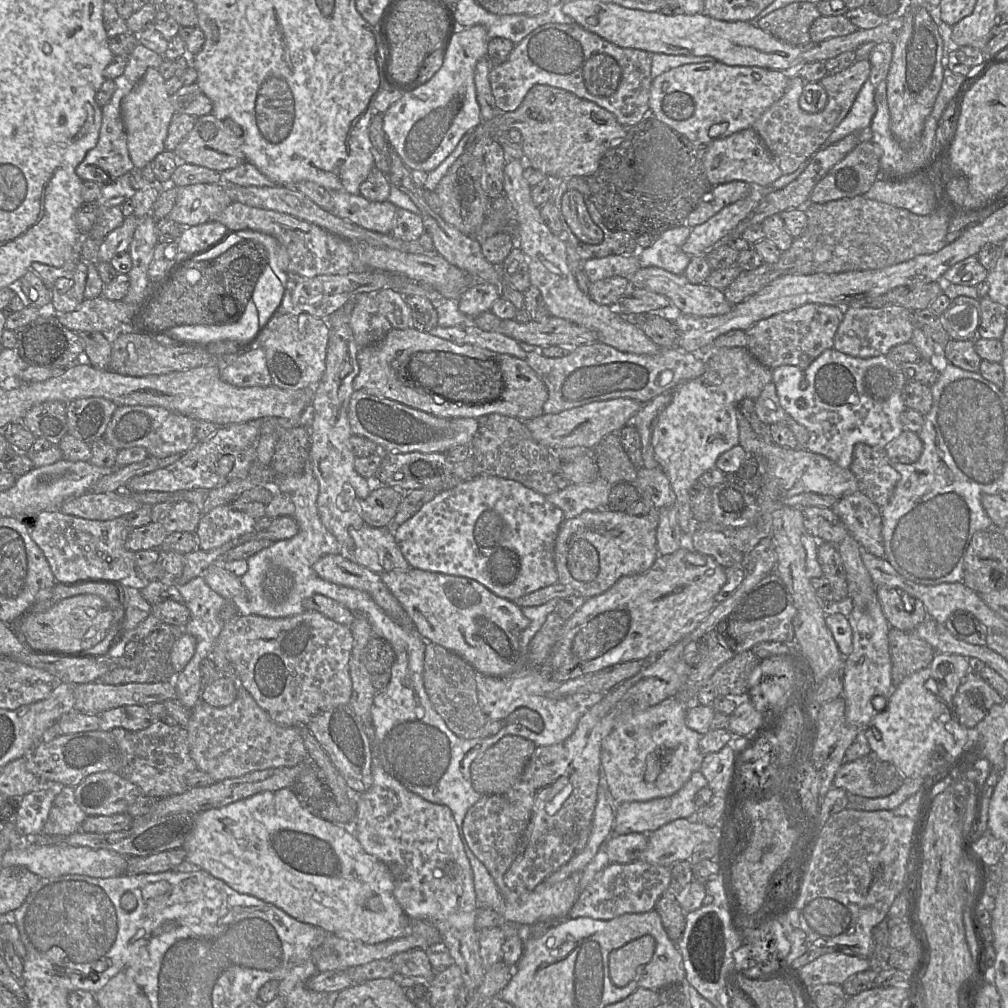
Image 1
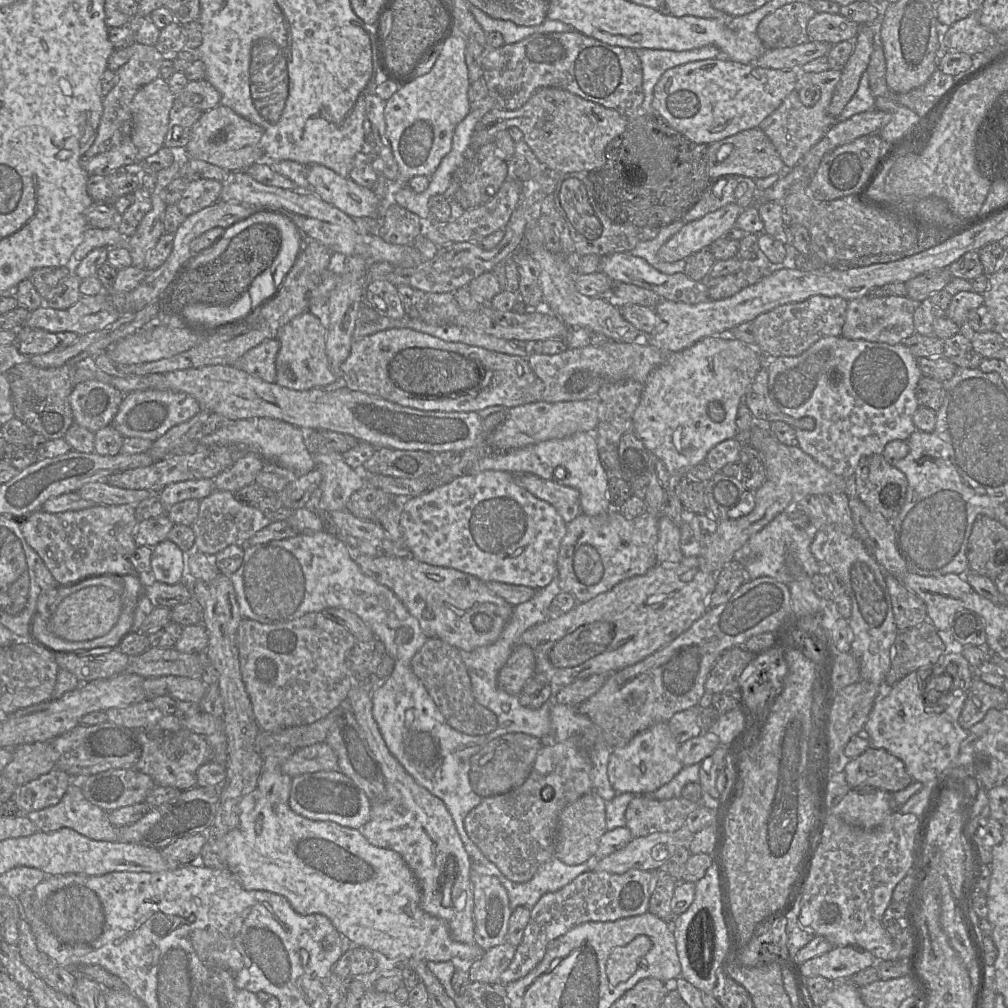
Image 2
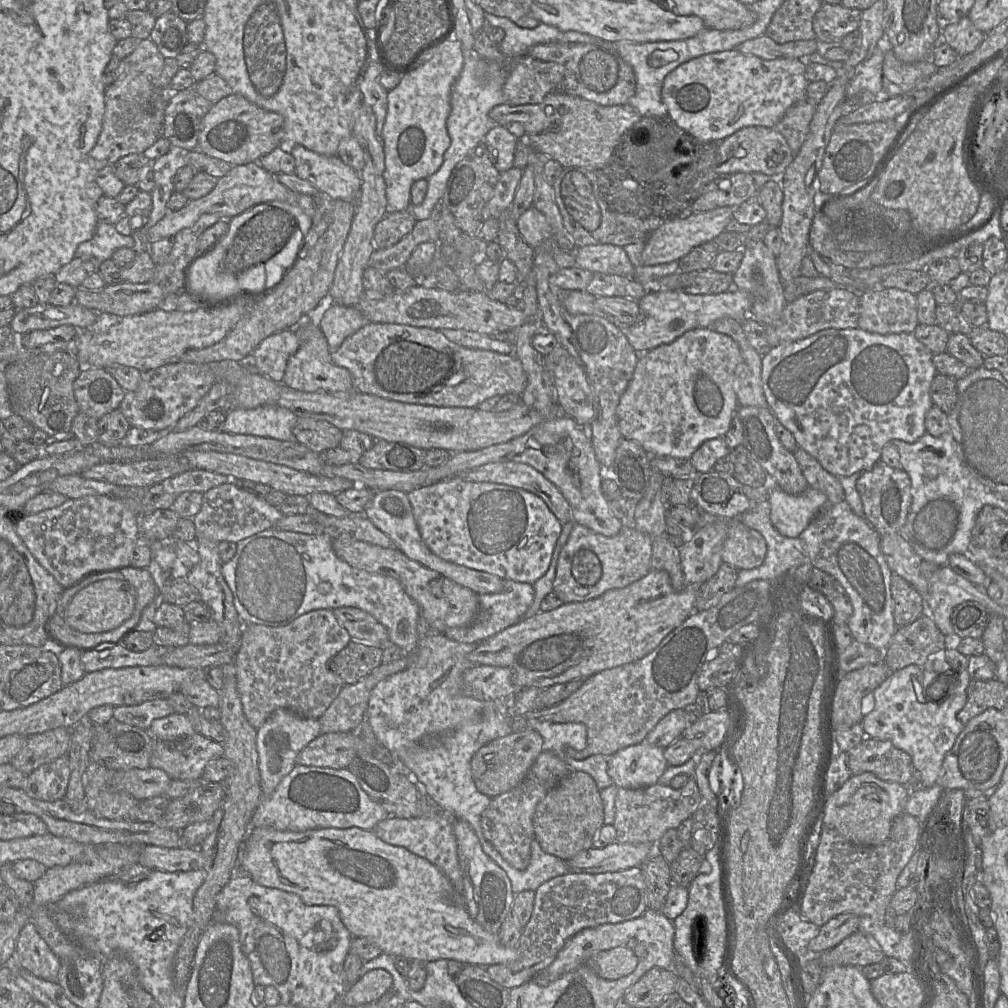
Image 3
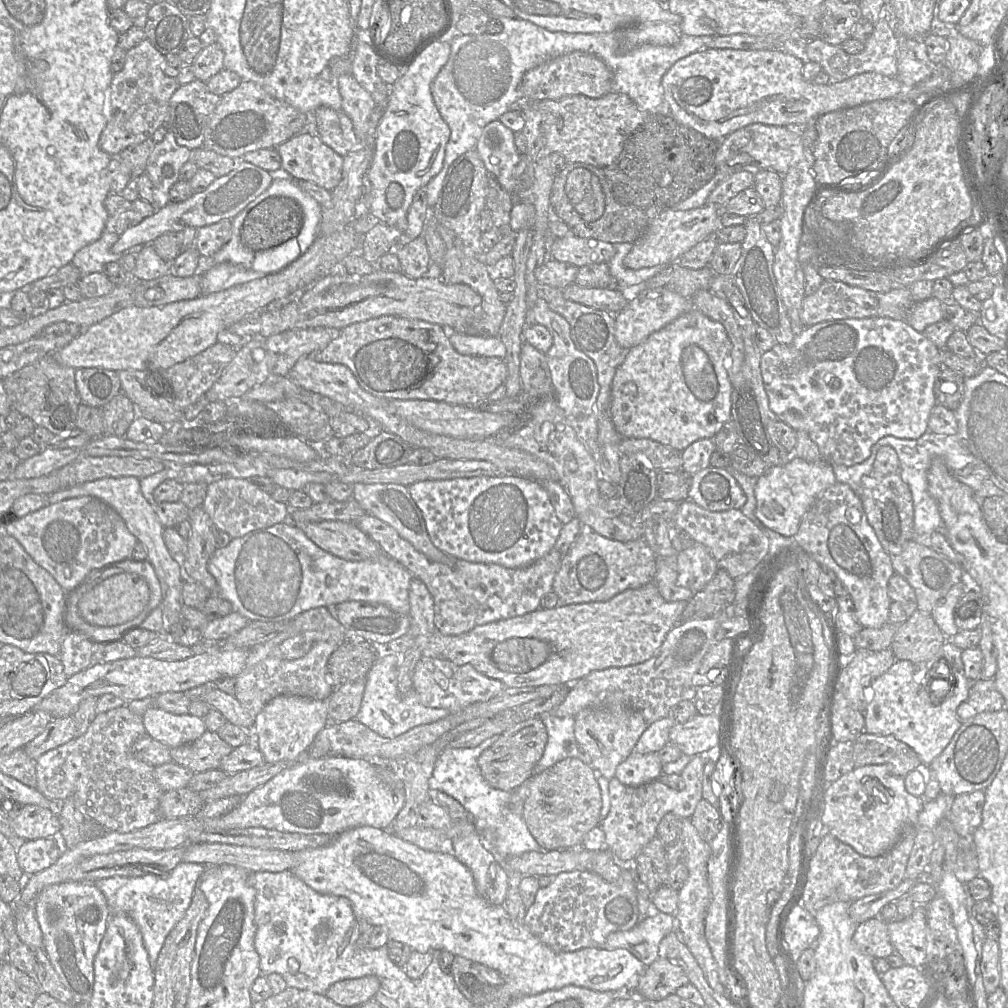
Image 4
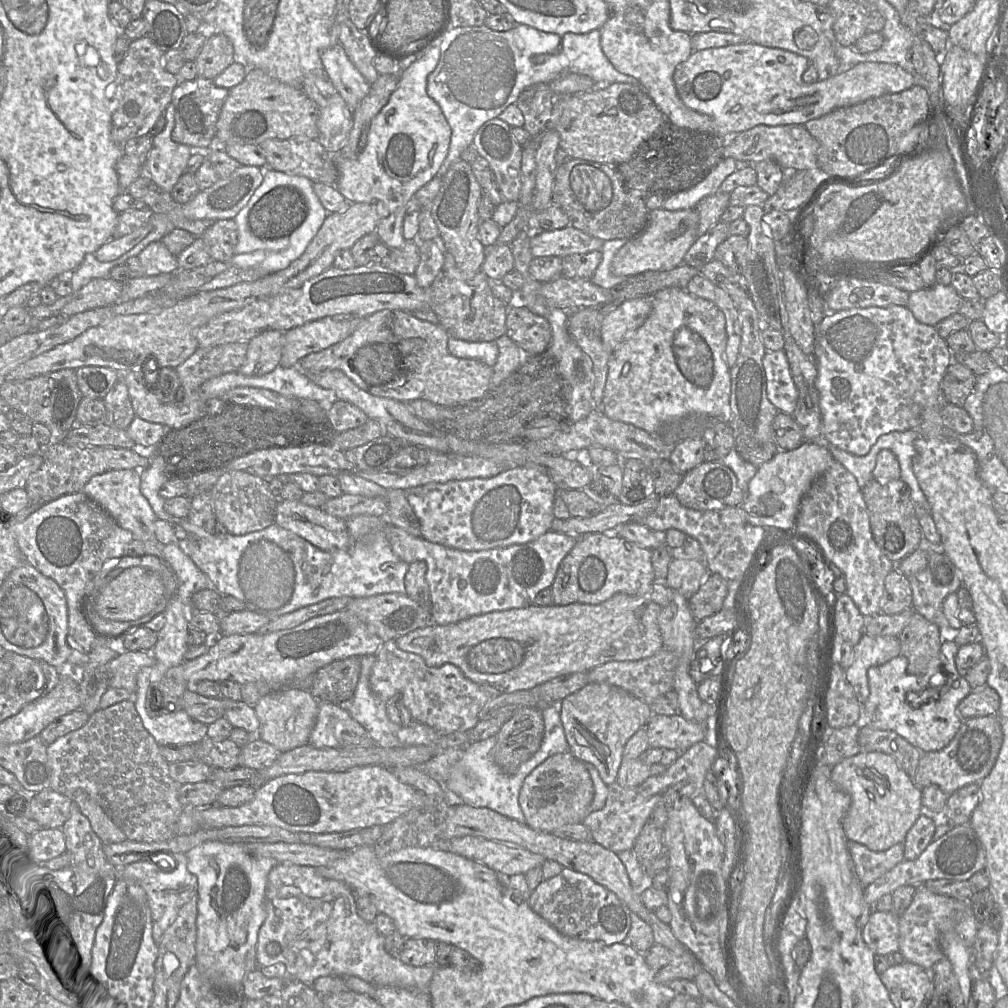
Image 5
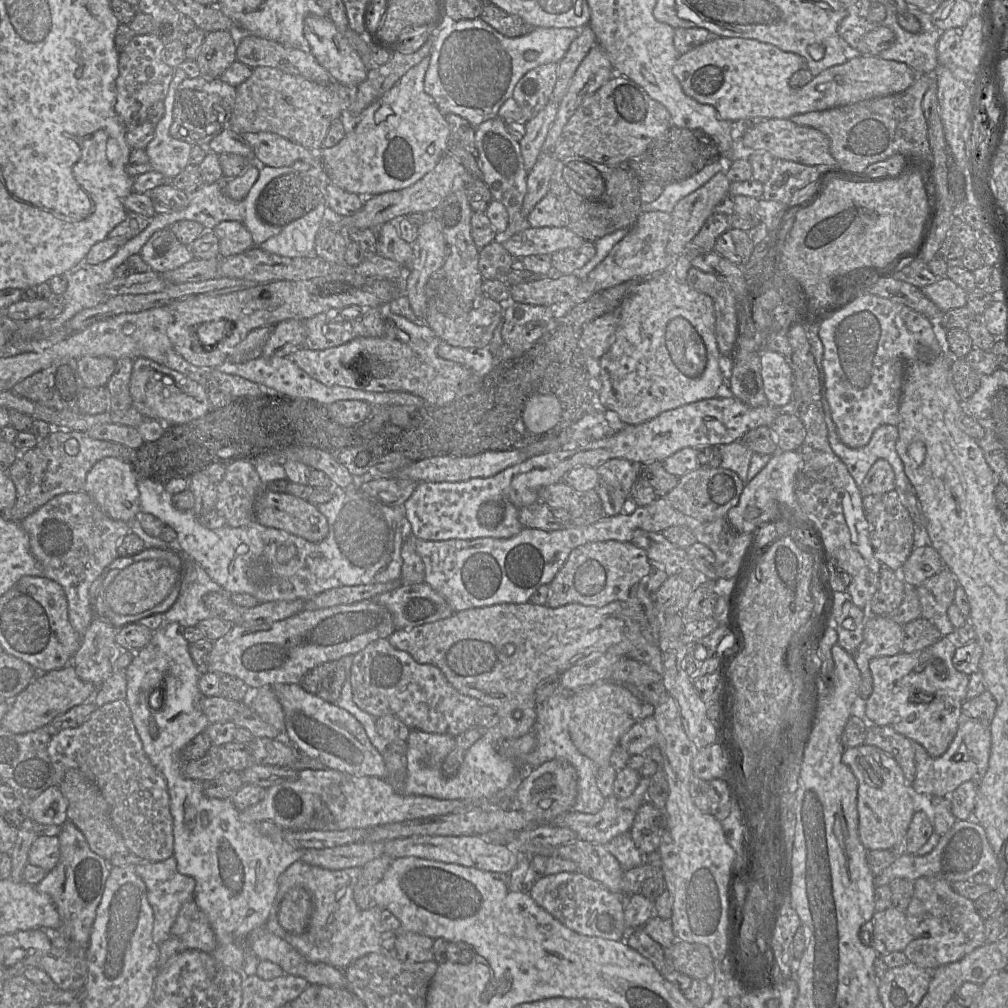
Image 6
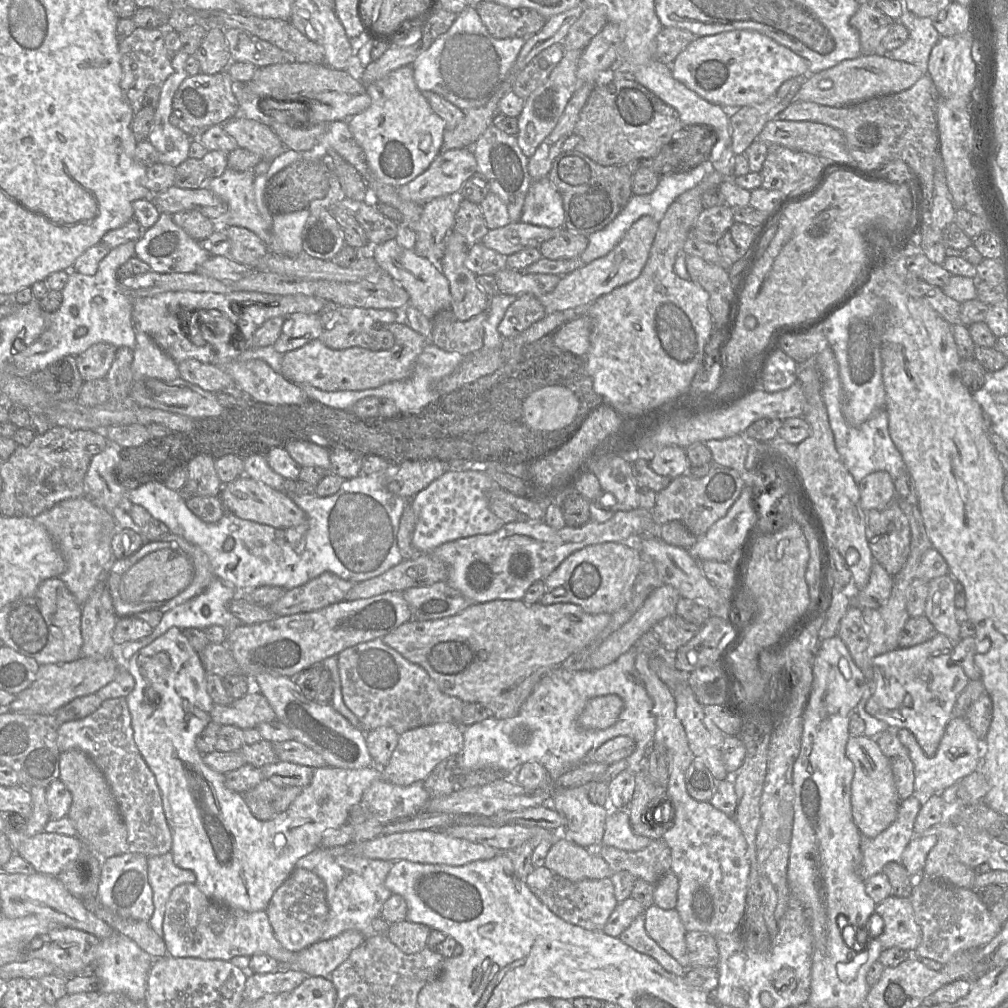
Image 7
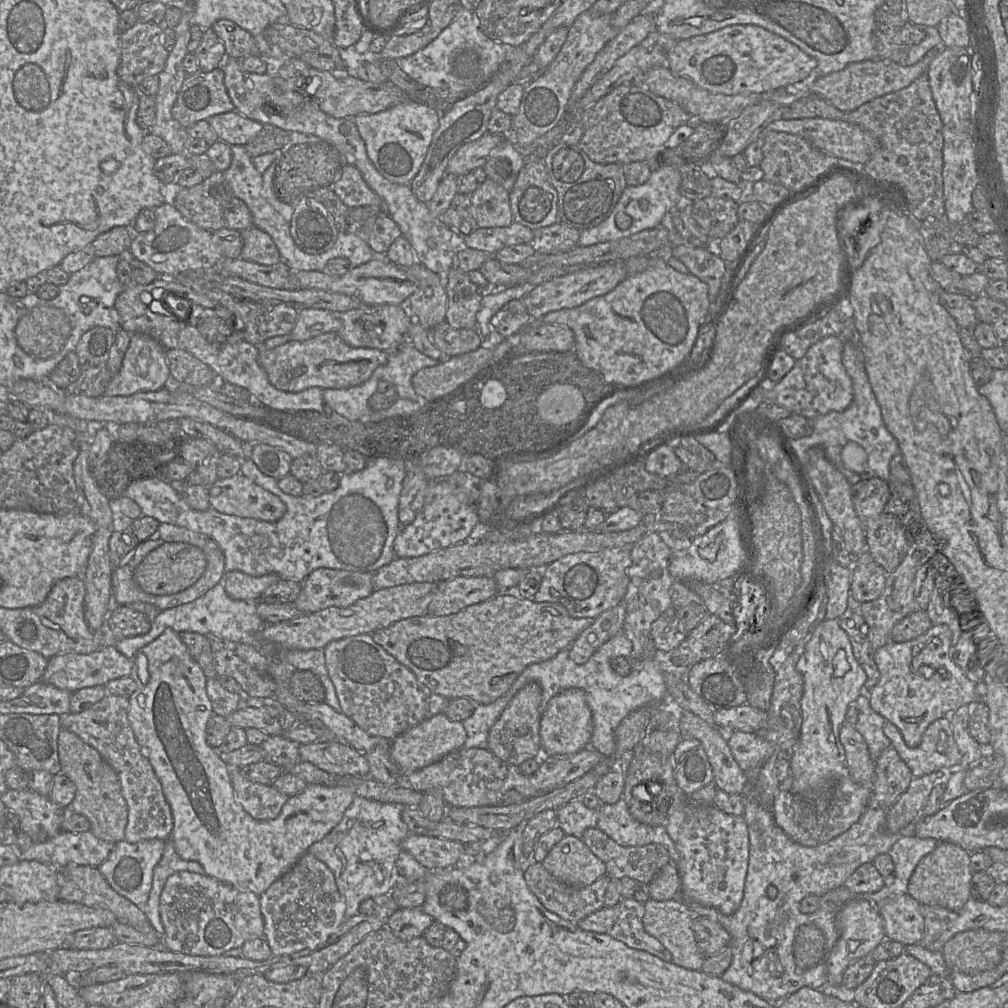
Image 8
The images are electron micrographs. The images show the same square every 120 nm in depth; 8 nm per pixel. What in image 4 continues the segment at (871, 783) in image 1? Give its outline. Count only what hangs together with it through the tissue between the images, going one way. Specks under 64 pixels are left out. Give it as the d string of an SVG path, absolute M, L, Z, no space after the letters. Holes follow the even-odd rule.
M862 732L853 742L855 767L884 764L891 774L905 777L921 764L918 754L893 735Z

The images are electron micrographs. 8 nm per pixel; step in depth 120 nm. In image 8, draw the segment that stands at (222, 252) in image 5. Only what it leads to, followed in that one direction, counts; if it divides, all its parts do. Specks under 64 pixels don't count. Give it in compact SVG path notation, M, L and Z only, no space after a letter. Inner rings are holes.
M252 226L241 230L240 234L243 242L240 259L263 265L281 262L280 252L267 232Z

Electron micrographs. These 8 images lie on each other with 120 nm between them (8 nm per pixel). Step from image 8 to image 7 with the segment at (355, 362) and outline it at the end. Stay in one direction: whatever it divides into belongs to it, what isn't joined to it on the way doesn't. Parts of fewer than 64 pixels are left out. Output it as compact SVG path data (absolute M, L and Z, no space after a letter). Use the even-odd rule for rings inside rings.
M395 322L390 325L389 330L395 338L395 343L391 349L384 351L372 351L361 347L335 350L325 346L319 339L313 340L283 355L281 375L297 385L308 384L324 391L360 391L378 388L389 382L404 380L411 375L415 361L423 351L427 341L406 323Z

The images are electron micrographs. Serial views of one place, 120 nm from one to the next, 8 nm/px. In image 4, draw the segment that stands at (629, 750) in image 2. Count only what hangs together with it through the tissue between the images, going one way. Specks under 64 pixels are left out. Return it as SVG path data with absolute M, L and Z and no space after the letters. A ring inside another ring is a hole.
M632 752L617 766L615 778L624 785L640 786L658 779L663 773L662 766L658 752Z

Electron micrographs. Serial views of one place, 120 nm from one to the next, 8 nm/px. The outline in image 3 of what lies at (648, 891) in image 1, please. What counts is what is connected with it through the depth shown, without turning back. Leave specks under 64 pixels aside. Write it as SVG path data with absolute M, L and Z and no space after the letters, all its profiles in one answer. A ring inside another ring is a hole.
M640 867L599 874L567 873L543 883L535 893L531 918L517 945L517 958L485 967L490 978L509 991L549 967L567 940L581 930L629 921L648 909L646 883Z

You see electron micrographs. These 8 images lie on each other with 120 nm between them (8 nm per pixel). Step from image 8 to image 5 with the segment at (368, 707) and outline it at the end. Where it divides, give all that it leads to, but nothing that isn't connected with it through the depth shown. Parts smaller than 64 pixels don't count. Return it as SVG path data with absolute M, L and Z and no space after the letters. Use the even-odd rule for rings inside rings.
M395 640L384 641L375 653L369 685L384 702L400 694L412 720L431 727L440 736L473 728L479 722L480 712L492 698L455 665L447 663L430 667L419 655L399 649Z

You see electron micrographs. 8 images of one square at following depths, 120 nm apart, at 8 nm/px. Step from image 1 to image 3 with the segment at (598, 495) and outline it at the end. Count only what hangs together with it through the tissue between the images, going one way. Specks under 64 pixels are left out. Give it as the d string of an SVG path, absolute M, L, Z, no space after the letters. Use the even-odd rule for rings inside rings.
M518 462L484 464L458 477L473 482L505 484L530 491L542 498L562 525L572 522L572 508L558 489L533 467Z

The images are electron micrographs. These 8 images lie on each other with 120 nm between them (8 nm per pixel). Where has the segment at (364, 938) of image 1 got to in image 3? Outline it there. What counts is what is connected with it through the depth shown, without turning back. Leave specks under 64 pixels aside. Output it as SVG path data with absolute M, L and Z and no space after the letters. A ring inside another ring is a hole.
M276 709L257 730L257 752L263 797L273 793L281 780L296 766L300 752L321 735L319 719L305 718L289 709ZM268 827L253 828L243 846L239 868L240 873L248 874L255 882L262 886L277 888L298 895L306 905L325 905L337 908L341 921L353 938L369 938L379 946L382 953L388 954L392 957L405 957L421 964L439 959L457 960L463 964L483 967L504 964L517 958L517 948L509 948L502 945L497 934L488 932L471 918L466 909L463 894L459 894L455 891L448 878L438 867L430 863L428 860L413 854L404 847L393 846L383 842L369 830L352 827L345 829L323 828L304 832L294 832L281 831Z

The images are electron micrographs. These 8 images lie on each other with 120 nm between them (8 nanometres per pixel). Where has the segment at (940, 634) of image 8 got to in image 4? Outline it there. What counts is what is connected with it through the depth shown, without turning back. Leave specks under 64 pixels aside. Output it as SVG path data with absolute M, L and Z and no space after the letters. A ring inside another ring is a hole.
M952 638L944 643L942 660L943 668L948 669L948 673L944 673L948 679L947 688L940 691L940 687L937 687L938 683L935 684L935 690L931 692L934 703L928 708L927 700L930 700L930 694L925 684L921 683L919 672L912 662L897 660L887 672L873 680L870 685L874 693L863 713L864 731L876 735L895 736L918 754L922 764L929 766L950 743L962 724L957 717L957 708L967 700L971 684L965 676L962 651L952 643Z

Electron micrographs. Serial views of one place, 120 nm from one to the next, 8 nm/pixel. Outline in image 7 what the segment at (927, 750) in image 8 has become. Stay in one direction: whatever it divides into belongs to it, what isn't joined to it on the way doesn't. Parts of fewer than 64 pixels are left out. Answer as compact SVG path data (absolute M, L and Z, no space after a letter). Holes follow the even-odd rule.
M954 715L948 722L944 735L934 756L928 757L915 736L907 729L894 729L901 743L907 748L914 766L914 796L925 799L934 793L958 783L965 776L981 768L982 744L965 717Z

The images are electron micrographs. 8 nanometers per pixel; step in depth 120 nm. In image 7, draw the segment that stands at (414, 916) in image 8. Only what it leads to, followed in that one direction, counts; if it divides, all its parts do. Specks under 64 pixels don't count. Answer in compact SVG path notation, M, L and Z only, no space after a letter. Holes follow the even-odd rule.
M407 919L390 924L388 937L402 952L415 954L427 947L431 928Z

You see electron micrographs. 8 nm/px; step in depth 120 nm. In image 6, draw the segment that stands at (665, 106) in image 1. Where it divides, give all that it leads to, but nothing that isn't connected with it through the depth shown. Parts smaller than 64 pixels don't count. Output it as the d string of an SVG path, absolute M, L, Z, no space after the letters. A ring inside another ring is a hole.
M720 37L679 56L673 67L673 74L688 96L701 104L714 107L721 119L730 122L789 119L797 114L824 111L872 98L890 96L908 89L918 77L918 74L903 62L884 60L878 56L864 56L853 49L852 55L856 56L852 56L844 64L822 71L802 88L792 88L789 85L792 75L806 68L806 60L802 56L754 39Z

